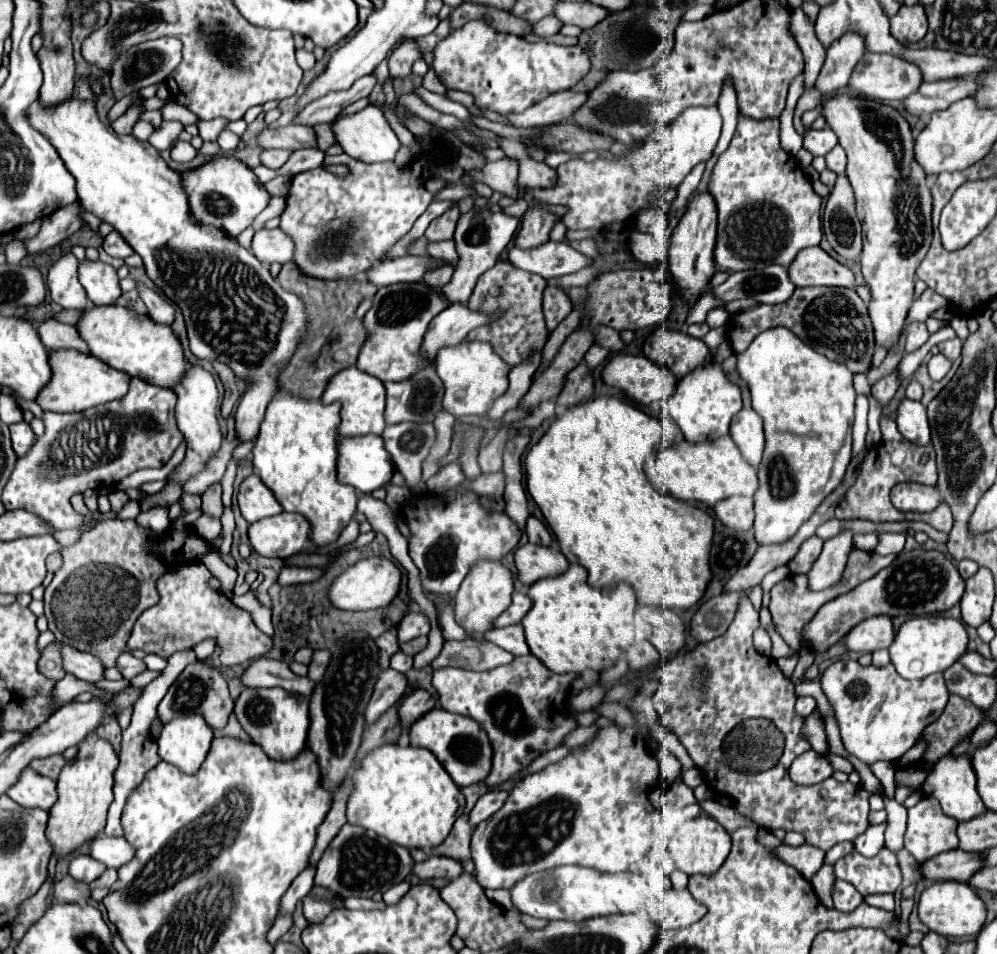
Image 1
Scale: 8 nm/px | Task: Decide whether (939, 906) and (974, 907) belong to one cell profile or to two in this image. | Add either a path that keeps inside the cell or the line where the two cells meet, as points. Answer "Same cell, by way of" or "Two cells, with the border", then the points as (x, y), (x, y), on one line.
Same cell, by way of (938, 901), (965, 913)

